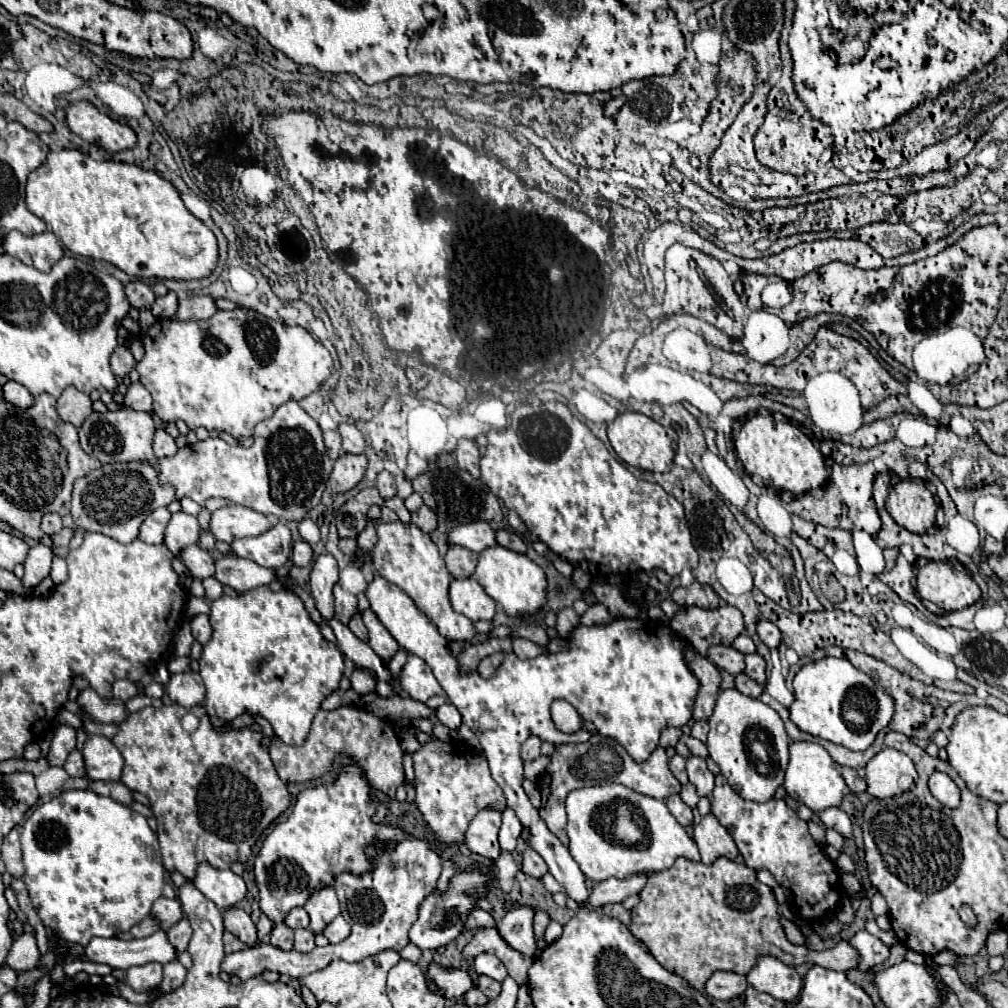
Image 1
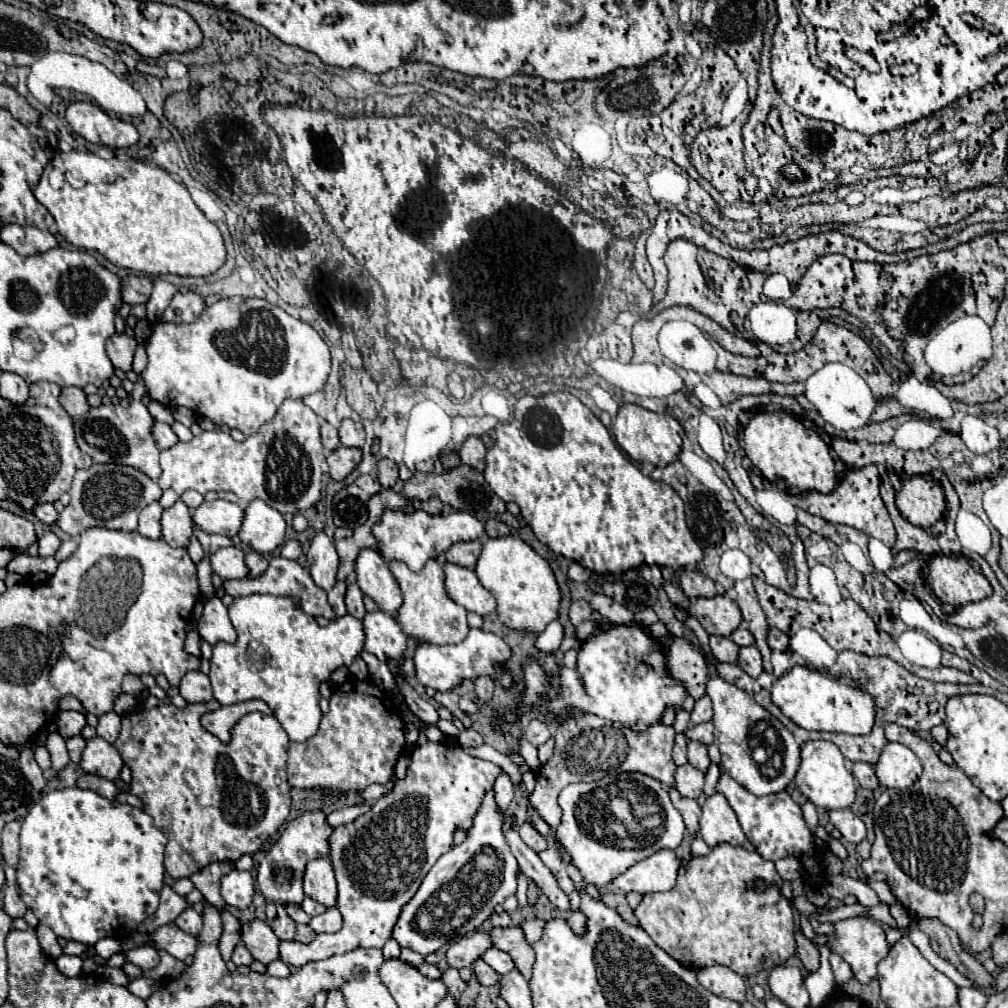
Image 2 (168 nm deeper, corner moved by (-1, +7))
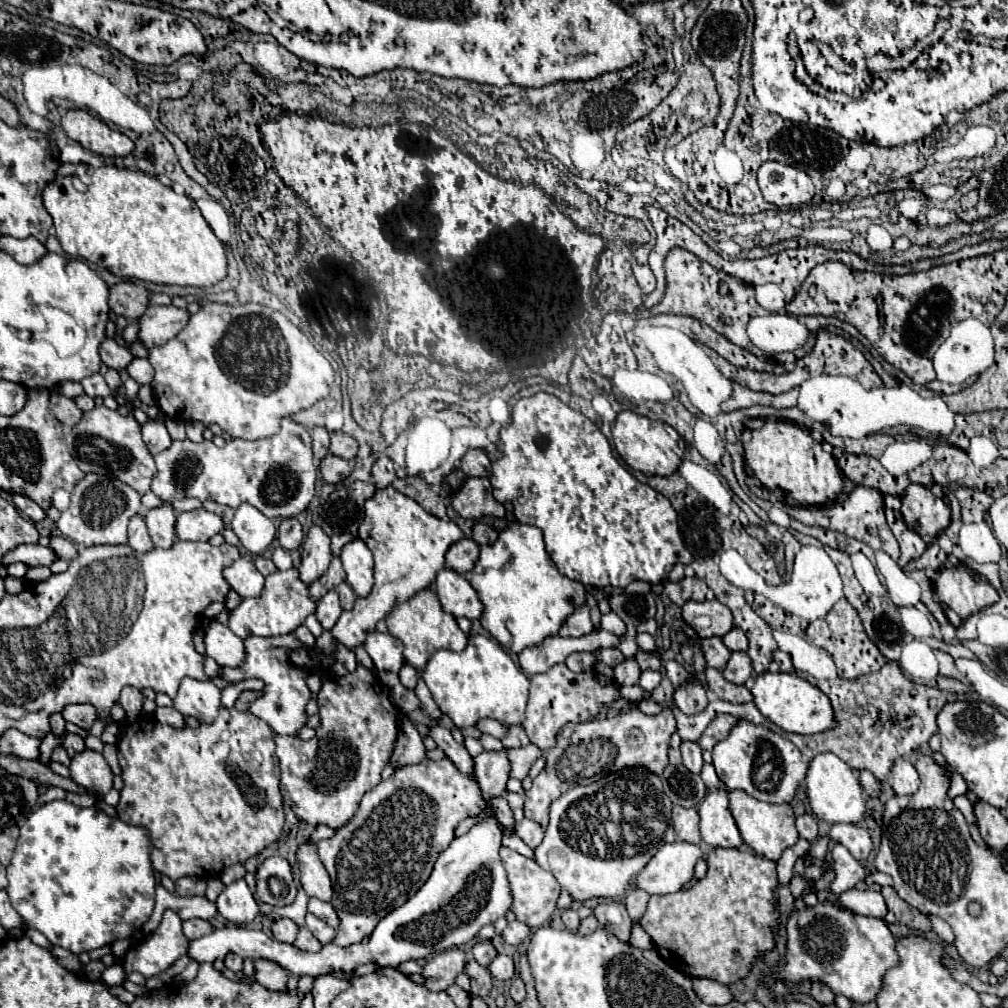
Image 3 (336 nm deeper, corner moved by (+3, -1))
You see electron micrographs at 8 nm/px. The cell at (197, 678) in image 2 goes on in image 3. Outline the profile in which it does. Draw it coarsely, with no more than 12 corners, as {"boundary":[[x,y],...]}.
{"boundary":[[184,677],[174,709],[214,721],[220,689],[212,681]]}

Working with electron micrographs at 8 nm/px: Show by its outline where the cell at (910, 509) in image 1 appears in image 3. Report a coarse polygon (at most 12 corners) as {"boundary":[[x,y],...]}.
{"boundary":[[924,485],[902,495],[902,517],[920,537],[950,523],[950,507]]}

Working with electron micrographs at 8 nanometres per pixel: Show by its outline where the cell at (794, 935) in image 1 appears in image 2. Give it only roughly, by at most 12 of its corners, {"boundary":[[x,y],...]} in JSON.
{"boundary":[[802,933],[796,935],[798,957],[808,973],[818,971],[820,953]]}

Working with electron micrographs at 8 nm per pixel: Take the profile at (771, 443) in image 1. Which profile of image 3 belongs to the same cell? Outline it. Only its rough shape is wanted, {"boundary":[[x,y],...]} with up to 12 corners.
{"boundary":[[766,421],[744,459],[800,505],[842,491],[834,455],[786,421]]}

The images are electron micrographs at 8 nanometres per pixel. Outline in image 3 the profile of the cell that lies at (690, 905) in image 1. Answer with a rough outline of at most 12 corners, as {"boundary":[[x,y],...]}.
{"boundary":[[712,849],[640,927],[688,977],[744,979],[776,947],[776,863]]}

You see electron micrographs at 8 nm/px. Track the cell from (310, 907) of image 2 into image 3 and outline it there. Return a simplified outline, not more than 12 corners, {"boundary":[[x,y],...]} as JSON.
{"boundary":[[312,897],[308,911],[338,927],[338,915],[330,903]]}

